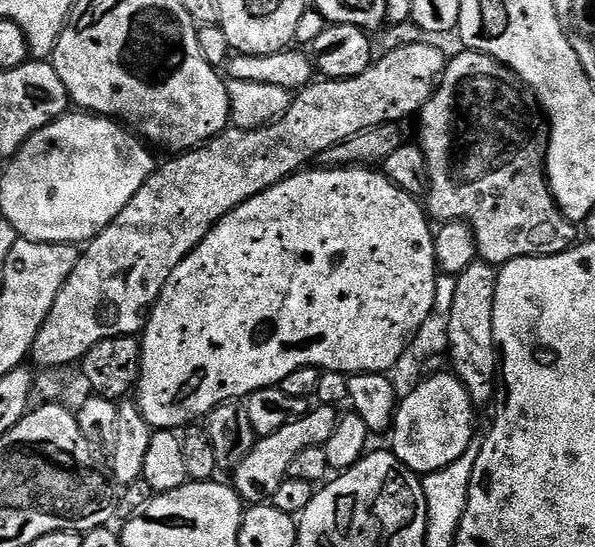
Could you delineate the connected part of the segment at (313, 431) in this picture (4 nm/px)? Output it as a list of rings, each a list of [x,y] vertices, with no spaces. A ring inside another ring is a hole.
[[[315,404],[309,413],[304,414],[300,419],[296,419],[292,423],[288,423],[288,427],[280,427],[280,431],[276,431],[272,435],[257,438],[252,451],[248,451],[248,455],[244,455],[244,463],[240,463],[232,470],[233,487],[242,496],[243,502],[266,503],[274,498],[276,490],[280,488],[280,483],[286,480],[290,472],[292,459],[296,459],[296,455],[300,455],[300,451],[308,451],[308,447],[326,446],[328,439],[332,439],[332,433],[336,431],[339,418],[340,413],[335,406]]]

